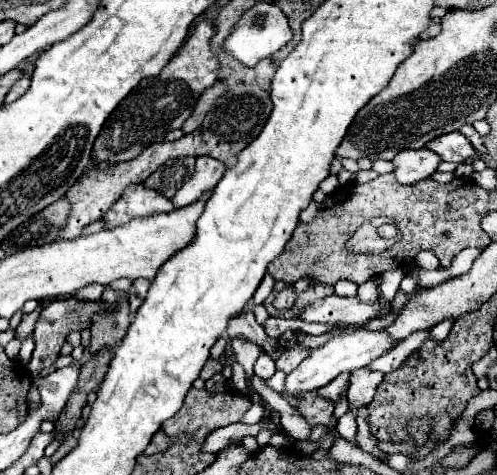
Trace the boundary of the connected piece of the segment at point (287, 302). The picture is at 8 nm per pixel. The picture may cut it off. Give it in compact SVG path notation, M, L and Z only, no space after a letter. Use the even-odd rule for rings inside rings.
M286 287L284 291L280 291L280 293L276 295L276 299L274 299L274 307L276 307L276 309L288 309L288 307L292 307L294 299L296 299L294 291L292 291L290 287Z

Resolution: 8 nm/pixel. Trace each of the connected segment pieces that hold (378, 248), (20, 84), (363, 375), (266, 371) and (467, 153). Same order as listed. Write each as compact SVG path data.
M377 217L372 221L365 222L346 243L346 249L350 253L382 253L386 249L390 249L398 239L400 239L400 233L392 239L382 239L378 235L378 227L383 224L395 224L394 221L387 217Z
M24 75L24 79L18 79L18 81L12 85L12 89L8 91L6 103L12 103L12 101L16 101L18 97L22 97L22 95L28 91L28 87L30 87L30 77Z
M366 368L352 371L347 391L349 410L368 405L383 378L384 374L380 371L368 371Z
M262 353L255 365L254 365L254 373L262 379L267 380L274 375L276 372L275 362L266 355L266 353Z
M448 133L436 137L432 143L428 143L428 149L440 155L442 161L452 161L452 163L464 163L466 159L476 155L476 149L470 145L470 141L462 133Z

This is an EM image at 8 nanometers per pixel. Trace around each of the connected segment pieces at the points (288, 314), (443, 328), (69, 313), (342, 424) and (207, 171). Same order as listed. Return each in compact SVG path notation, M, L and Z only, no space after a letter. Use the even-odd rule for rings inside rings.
M300 279L300 281L296 281L294 285L292 285L292 289L296 291L296 295L298 295L298 299L296 299L296 303L294 303L294 307L292 309L288 309L288 311L284 311L284 313L278 313L280 317L286 317L286 319L292 319L292 315L296 315L294 311L298 309L304 309L306 305L308 305L308 301L312 301L312 299L318 299L318 297L328 297L328 295L332 295L334 293L334 289L332 287L328 287L328 285L322 285L322 283L316 283L314 279Z
M445 319L442 323L434 326L430 332L430 338L435 341L443 341L449 335L453 323L453 319Z
M74 297L70 299L52 299L48 301L44 307L42 307L42 313L40 317L36 319L36 327L34 327L34 343L36 343L36 349L32 353L32 361L28 363L28 371L32 377L36 377L44 367L50 367L56 357L60 355L60 347L64 345L64 339L70 331L74 329L84 329L84 327L90 327L90 317L92 313L98 313L102 307L100 303L90 303L90 301L78 301Z
M348 411L344 417L338 419L336 433L338 433L340 437L344 437L346 441L358 445L358 439L356 439L356 433L358 433L358 431L356 431L356 411Z
M198 157L192 177L180 187L176 197L172 197L172 203L176 203L176 207L196 203L204 193L216 187L218 179L224 175L222 171L226 171L226 165L222 161L216 161L212 157Z

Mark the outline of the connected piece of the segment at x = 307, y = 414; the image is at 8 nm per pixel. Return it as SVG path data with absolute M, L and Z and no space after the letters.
M316 391L308 393L308 395L300 395L300 415L310 423L310 425L326 425L326 427L334 427L336 419L332 417L334 411L334 403L328 399L318 397Z

